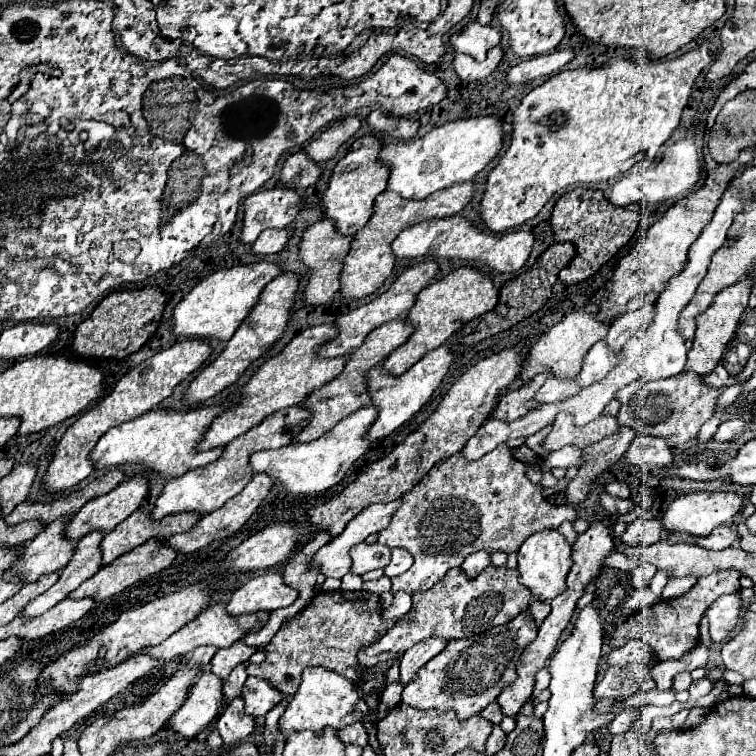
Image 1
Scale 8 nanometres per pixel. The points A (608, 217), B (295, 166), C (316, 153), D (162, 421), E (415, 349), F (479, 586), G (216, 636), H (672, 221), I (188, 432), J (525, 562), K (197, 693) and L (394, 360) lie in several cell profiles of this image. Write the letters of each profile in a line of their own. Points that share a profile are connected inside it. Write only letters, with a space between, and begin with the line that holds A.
A
B
C
D I
E L
F
G
H
J
K

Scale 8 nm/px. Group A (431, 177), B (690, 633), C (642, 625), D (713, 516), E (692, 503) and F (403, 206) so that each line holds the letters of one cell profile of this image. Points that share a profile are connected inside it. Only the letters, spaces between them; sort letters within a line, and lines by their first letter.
A
B C
D E
F

